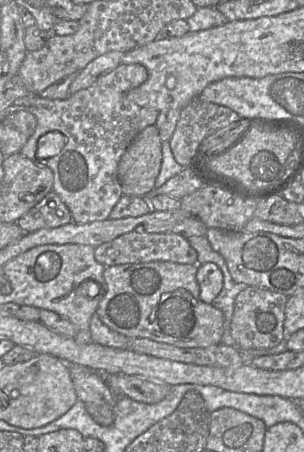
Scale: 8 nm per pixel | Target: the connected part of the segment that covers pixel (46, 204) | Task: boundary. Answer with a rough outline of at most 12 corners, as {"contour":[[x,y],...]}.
{"contour":[[51,191],[16,223],[24,233],[72,222]]}

